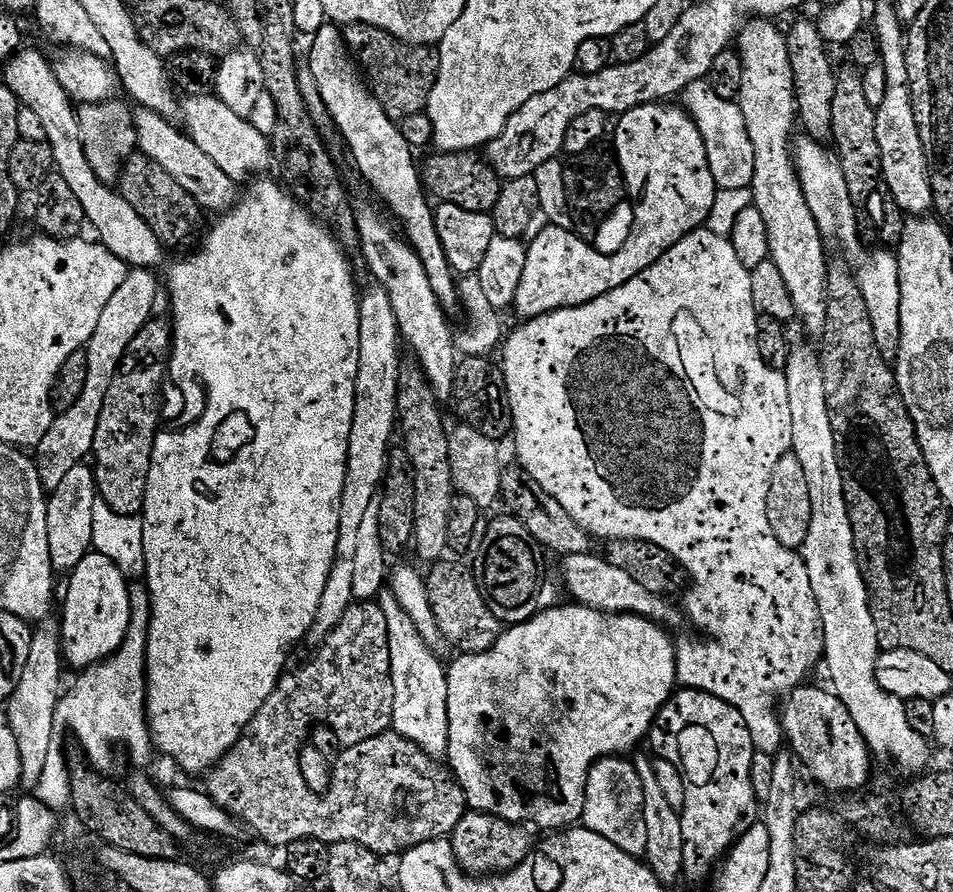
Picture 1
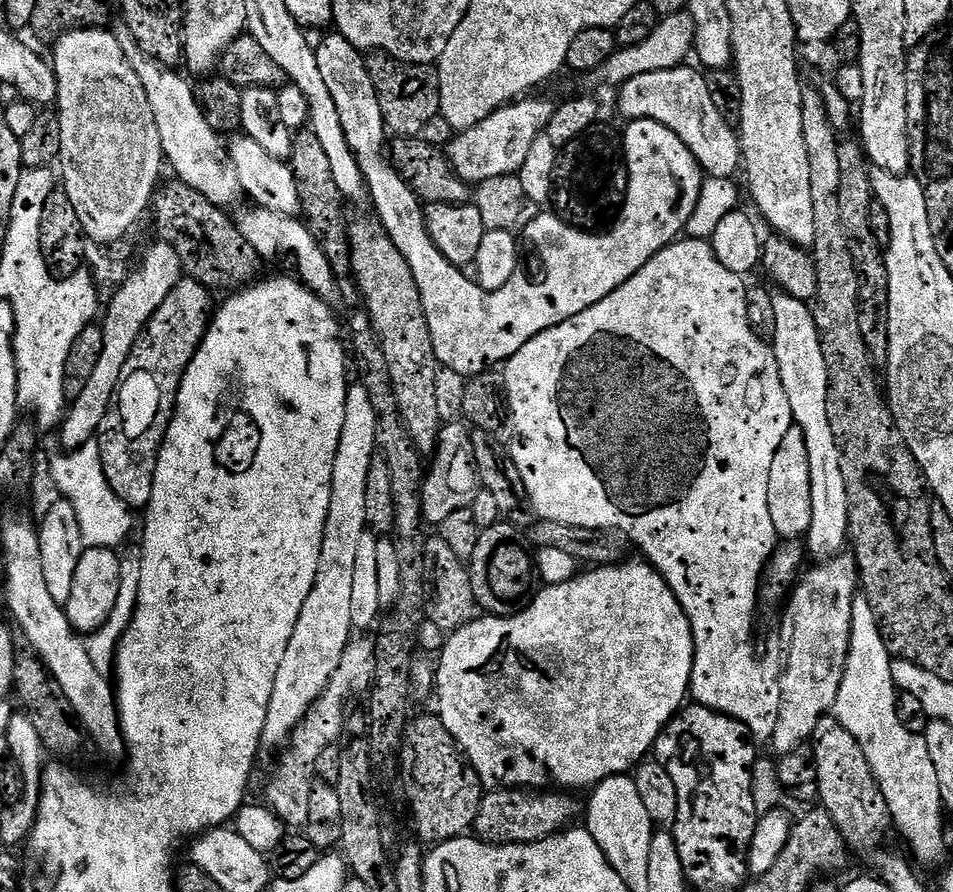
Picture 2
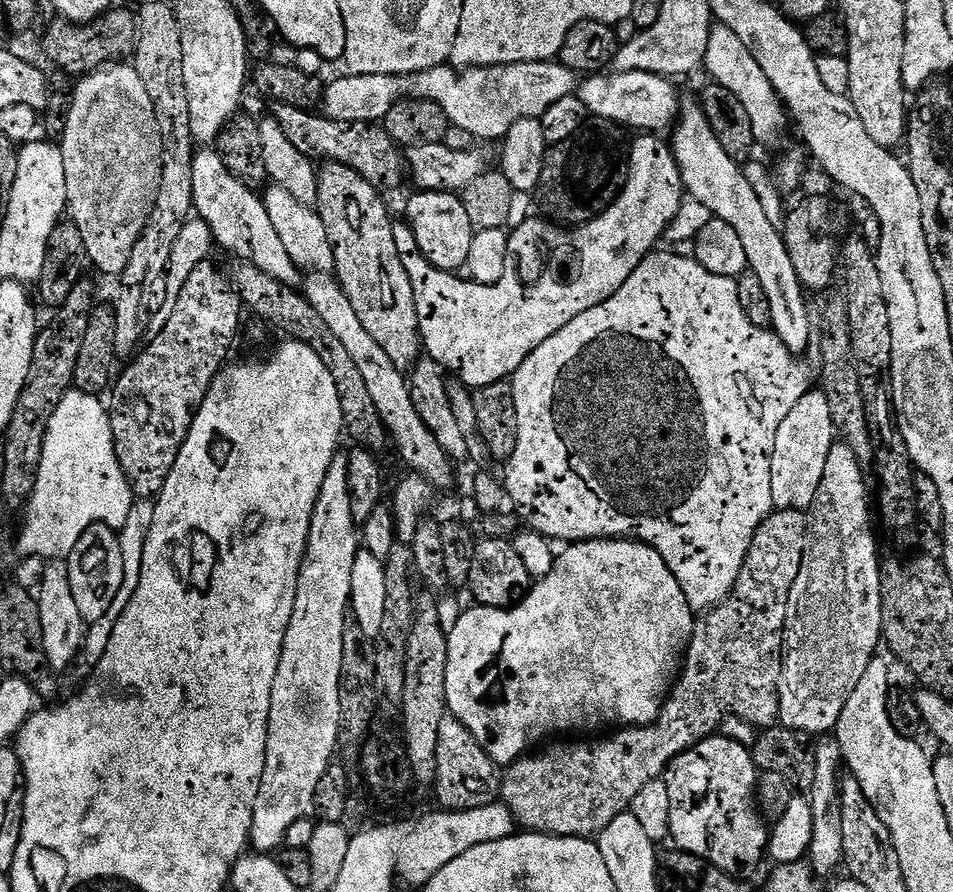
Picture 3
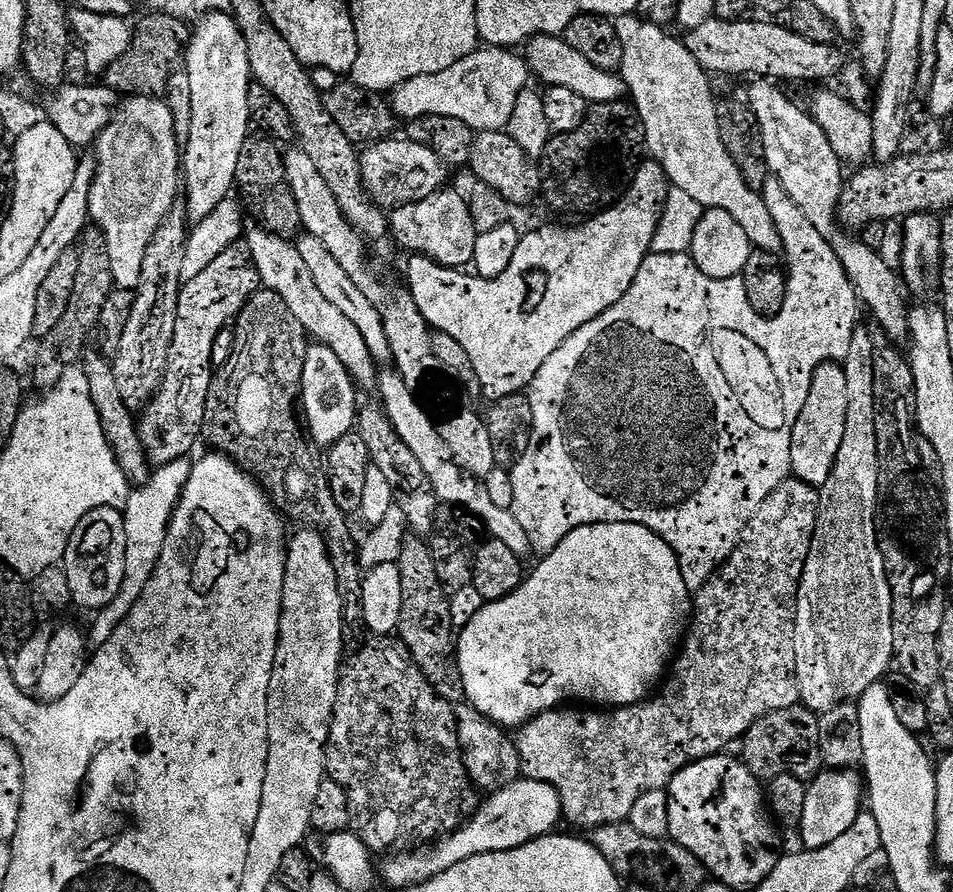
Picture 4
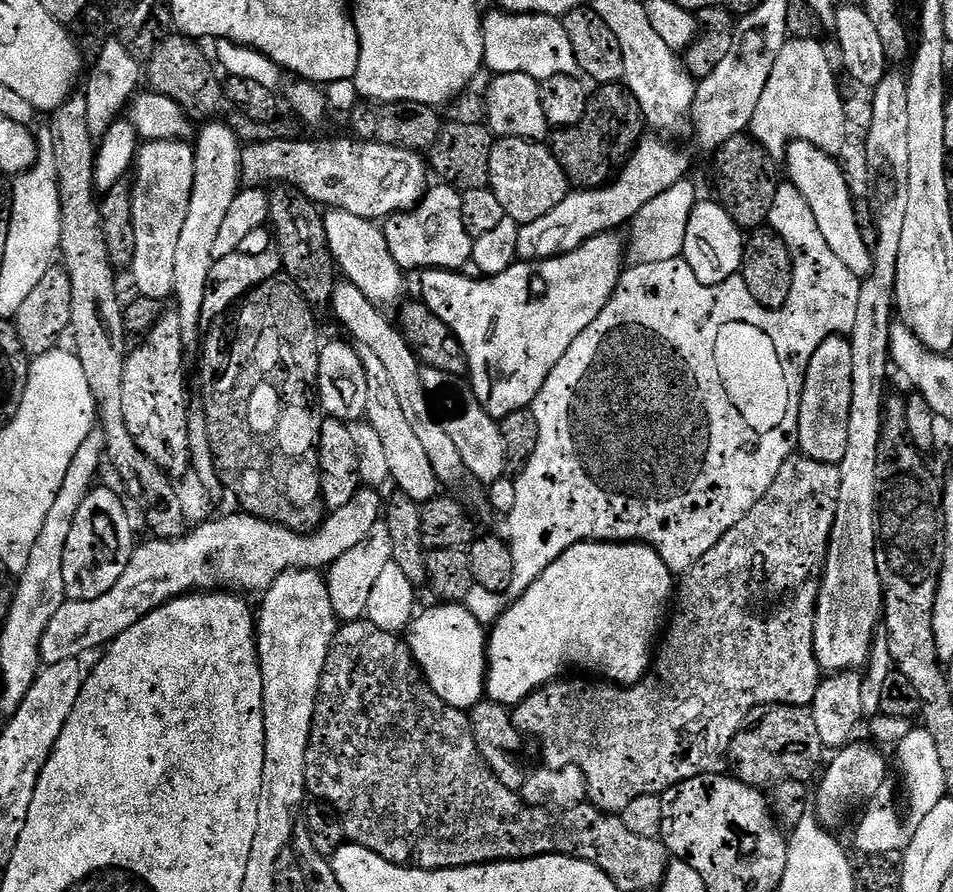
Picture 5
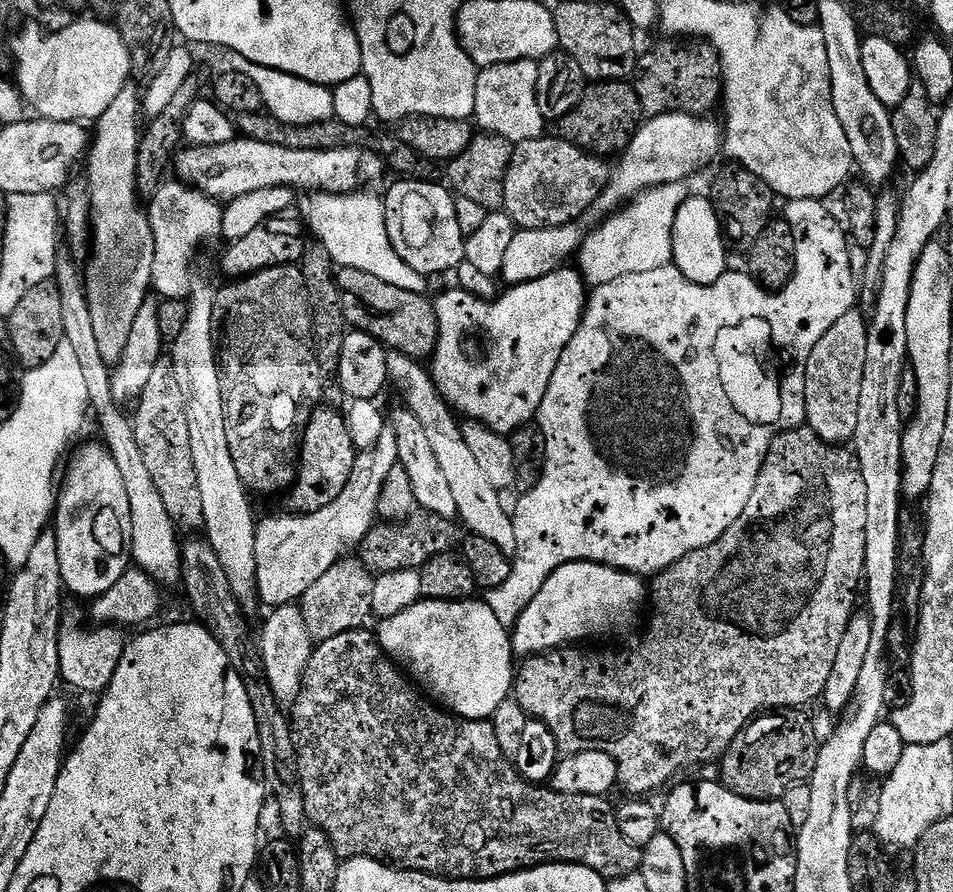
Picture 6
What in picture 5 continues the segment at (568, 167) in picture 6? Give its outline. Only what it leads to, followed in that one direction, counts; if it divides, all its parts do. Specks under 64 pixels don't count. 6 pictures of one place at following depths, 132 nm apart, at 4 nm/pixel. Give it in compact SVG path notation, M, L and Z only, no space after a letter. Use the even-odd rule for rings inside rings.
M509 136L499 137L493 143L488 180L490 189L502 205L505 217L519 225L528 225L550 214L570 191L570 181L564 167L545 143Z

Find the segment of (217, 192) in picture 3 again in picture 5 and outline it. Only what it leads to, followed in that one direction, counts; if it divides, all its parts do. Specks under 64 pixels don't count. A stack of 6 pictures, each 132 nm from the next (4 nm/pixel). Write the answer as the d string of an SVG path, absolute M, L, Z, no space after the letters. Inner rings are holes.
M359 346L360 361L364 363L366 370L366 410L364 416L367 423L378 430L382 437L382 442L386 445L386 459L390 466L390 480L397 489L405 492L411 500L417 502L427 502L435 500L441 491L442 485L438 477L434 474L434 466L426 454L422 441L418 439L418 434L410 427L410 421L406 419L406 413L402 410L402 405L398 403L398 397L394 391L394 385L390 382L390 377L386 375L386 369L382 362L376 357L367 346Z

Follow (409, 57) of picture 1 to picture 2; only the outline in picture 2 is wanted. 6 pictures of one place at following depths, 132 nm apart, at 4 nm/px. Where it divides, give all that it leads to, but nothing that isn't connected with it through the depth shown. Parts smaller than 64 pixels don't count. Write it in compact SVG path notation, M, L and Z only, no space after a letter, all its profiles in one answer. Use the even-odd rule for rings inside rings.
M372 54L366 60L368 73L374 82L378 106L382 106L384 127L400 138L421 135L426 122L440 115L440 74L426 64L408 64L387 54Z

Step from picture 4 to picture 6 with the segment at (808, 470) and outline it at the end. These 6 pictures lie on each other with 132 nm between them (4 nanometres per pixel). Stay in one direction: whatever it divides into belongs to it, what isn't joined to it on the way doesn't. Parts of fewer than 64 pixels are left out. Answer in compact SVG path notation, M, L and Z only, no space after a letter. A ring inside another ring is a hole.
M852 309L818 340L807 360L805 423L820 440L842 446L855 439L858 428L859 393L866 366L868 322Z

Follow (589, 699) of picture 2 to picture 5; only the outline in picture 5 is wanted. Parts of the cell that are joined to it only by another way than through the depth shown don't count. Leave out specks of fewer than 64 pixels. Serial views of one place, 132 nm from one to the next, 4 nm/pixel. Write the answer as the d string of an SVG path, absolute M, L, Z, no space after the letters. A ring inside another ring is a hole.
M585 542L570 546L570 550L556 559L521 596L515 597L499 620L491 625L487 699L505 706L521 704L543 684L561 679L567 668L581 668L584 671L581 673L595 674L617 686L638 683L653 667L654 649L658 637L665 631L673 600L674 574L648 545L639 542Z

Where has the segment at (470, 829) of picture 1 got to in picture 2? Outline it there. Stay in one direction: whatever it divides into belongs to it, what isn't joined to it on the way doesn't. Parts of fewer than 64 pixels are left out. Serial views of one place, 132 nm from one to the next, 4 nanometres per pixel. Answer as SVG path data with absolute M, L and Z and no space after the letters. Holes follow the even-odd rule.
M502 788L492 790L485 795L478 808L478 818L474 825L474 832L479 839L489 844L533 844L563 832L573 823L576 815L581 815L582 804L575 800L575 795L565 794L560 790L513 790Z

